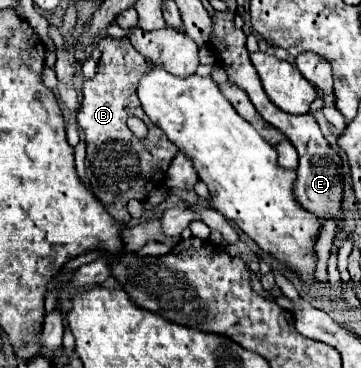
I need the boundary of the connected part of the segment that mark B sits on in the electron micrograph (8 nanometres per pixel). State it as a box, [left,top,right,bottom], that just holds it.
[78,36,178,224]

